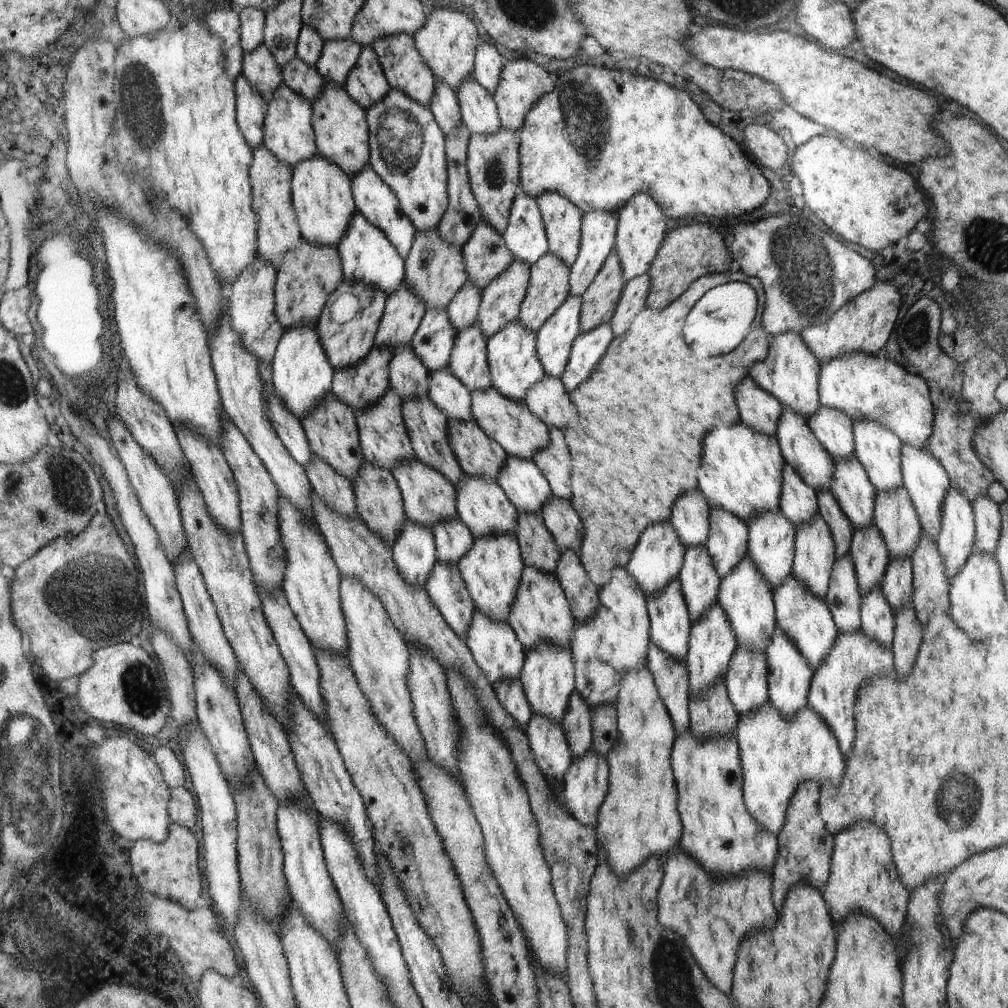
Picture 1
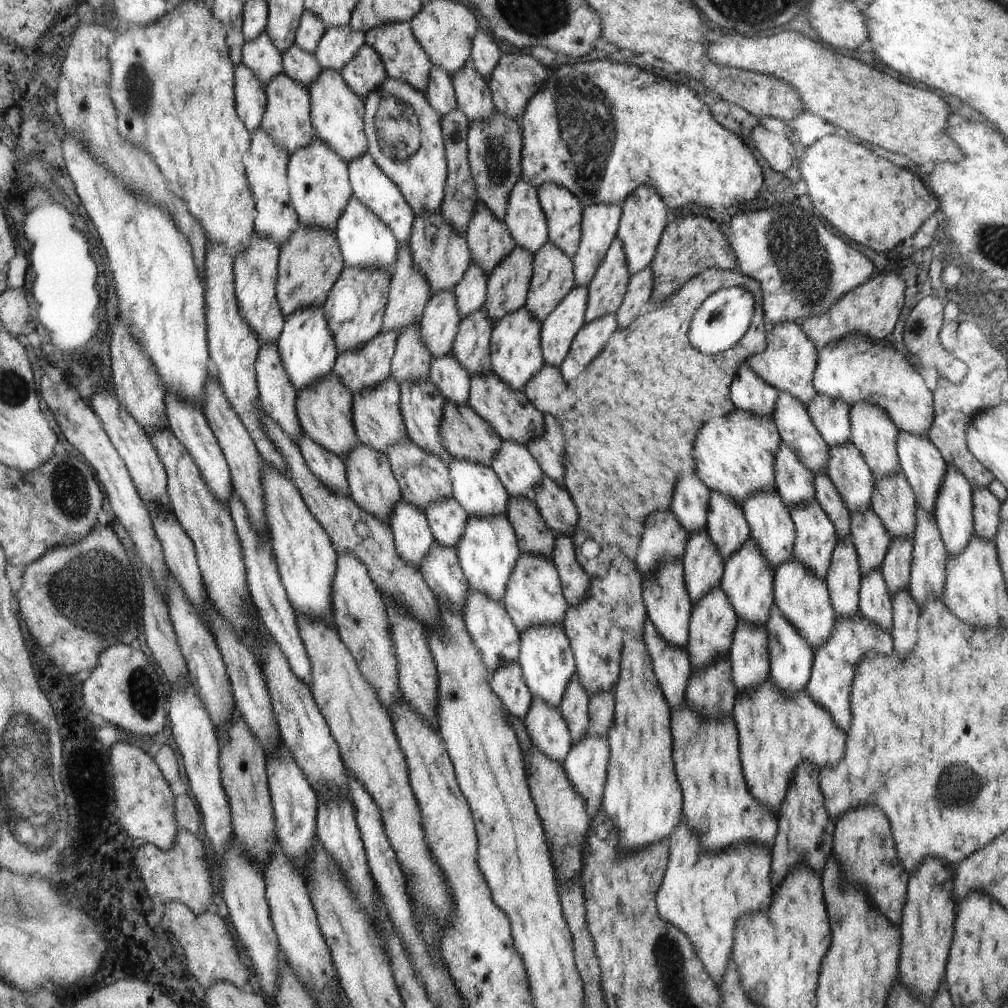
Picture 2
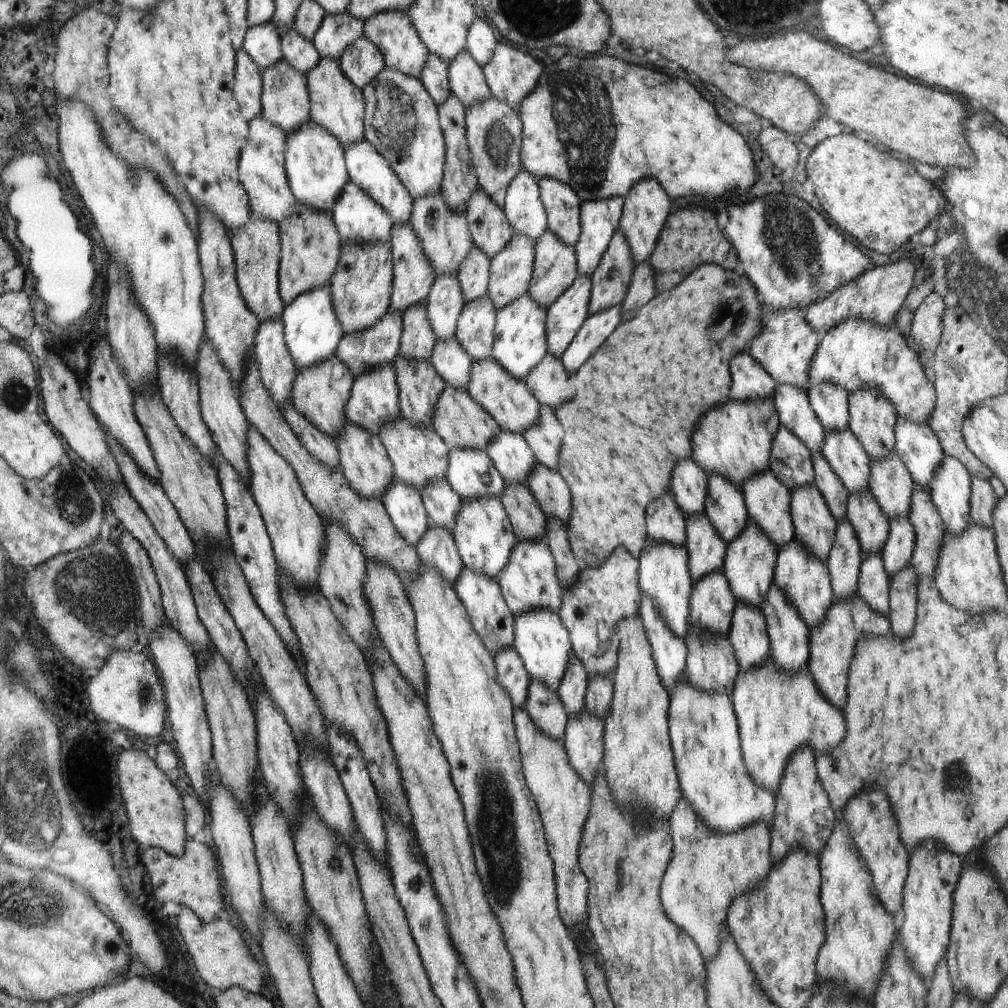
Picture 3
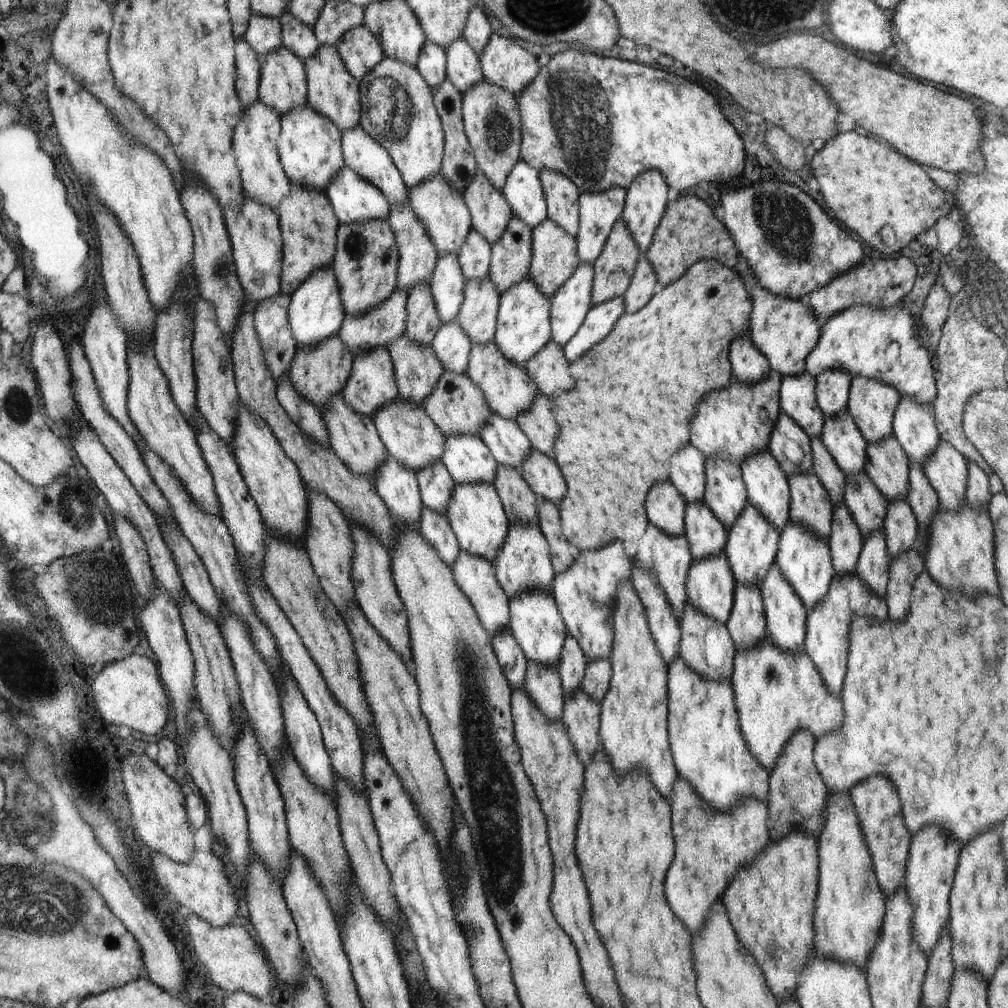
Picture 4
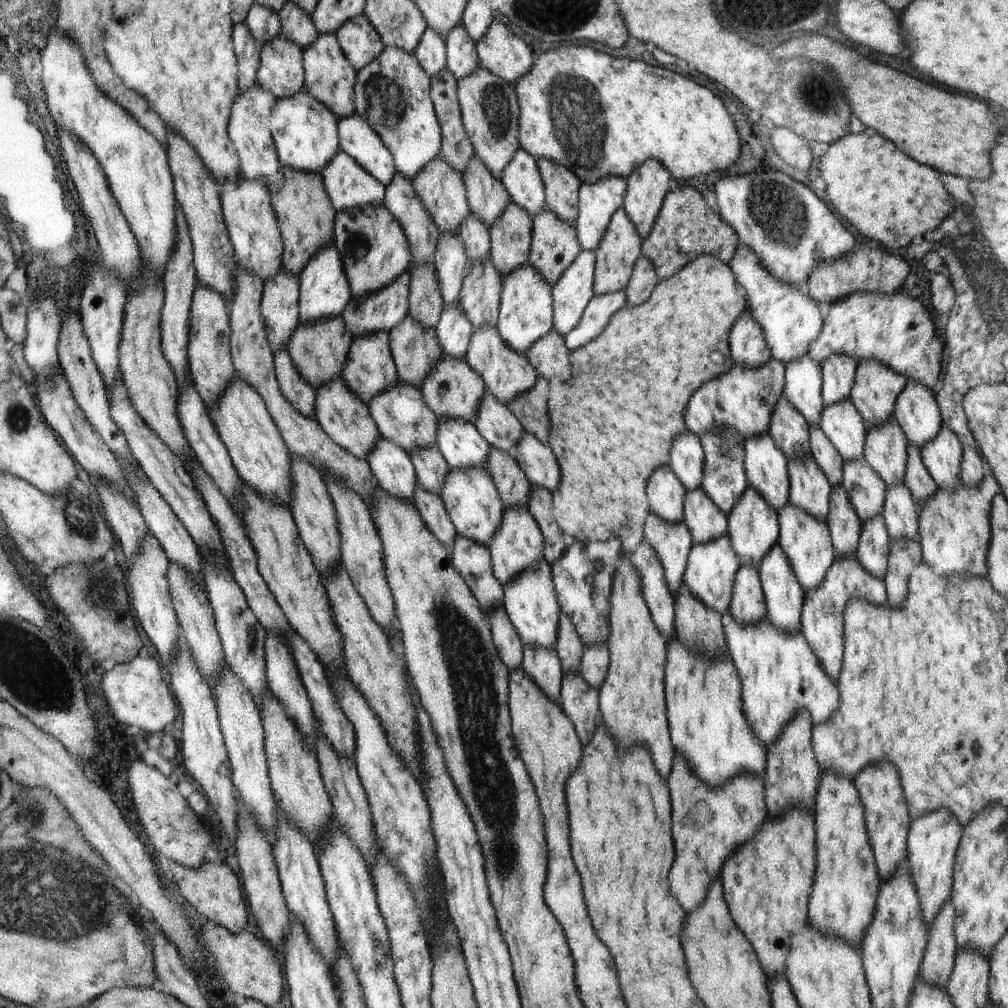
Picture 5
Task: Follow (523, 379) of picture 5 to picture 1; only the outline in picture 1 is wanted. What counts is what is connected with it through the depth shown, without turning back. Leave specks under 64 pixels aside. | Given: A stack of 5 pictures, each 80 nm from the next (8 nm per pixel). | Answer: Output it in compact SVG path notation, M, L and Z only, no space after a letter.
M492 385L471 392L471 416L491 439L501 444L508 455L531 459L550 443L548 424L536 416L524 401L512 400Z

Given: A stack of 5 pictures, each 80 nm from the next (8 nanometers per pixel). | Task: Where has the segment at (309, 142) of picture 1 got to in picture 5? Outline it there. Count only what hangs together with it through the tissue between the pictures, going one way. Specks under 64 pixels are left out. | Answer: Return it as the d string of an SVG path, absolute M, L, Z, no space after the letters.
M282 34L266 41L259 51L258 84L280 98L299 93L306 87L303 55L304 50Z

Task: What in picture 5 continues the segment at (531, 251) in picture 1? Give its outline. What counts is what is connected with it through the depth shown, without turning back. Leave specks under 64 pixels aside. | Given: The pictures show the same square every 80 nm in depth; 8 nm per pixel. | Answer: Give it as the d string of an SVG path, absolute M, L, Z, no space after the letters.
M522 147L506 166L502 182L511 195L510 202L526 209L532 218L546 205L546 185L543 183L538 161Z

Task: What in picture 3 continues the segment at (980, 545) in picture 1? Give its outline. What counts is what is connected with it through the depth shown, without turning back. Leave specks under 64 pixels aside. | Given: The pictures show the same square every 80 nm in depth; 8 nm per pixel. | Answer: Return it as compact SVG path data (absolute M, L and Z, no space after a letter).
M979 476L971 477L971 495L969 516L978 524L992 527L992 509L995 507L997 497L990 483Z

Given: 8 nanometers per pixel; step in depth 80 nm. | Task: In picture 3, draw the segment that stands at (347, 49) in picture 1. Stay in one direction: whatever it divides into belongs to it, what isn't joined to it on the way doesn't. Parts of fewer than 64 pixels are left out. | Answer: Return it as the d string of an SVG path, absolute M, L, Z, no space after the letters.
M347 10L341 13L325 13L317 33L311 40L322 57L334 57L337 61L344 48L364 34L364 22Z

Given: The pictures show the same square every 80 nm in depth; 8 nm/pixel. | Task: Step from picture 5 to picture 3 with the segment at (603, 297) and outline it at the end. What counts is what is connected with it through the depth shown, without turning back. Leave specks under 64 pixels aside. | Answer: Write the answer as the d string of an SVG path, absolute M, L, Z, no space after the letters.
M618 305L590 314L582 326L584 332L580 330L578 332L580 336L576 335L576 344L572 344L572 348L568 348L568 352L564 352L564 356L560 356L566 370L570 370L570 372L578 370L592 356L592 352L600 344L604 344L604 340L622 322L620 314L622 314L622 308Z

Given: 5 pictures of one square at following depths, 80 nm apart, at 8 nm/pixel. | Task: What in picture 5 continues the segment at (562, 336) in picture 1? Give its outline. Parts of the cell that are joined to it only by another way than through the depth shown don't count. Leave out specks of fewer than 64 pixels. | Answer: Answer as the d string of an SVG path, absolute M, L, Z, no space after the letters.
M580 251L576 264L568 270L564 280L558 279L553 287L554 328L568 334L582 320L583 312L595 296L596 252Z

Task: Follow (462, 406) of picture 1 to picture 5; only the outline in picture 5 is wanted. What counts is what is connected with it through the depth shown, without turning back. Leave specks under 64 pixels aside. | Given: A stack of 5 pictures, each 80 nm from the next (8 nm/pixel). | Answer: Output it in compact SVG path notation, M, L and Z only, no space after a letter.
M459 300L448 303L447 307L443 308L442 318L438 324L435 324L435 331L444 355L457 359L465 358L470 337L475 328L460 306Z

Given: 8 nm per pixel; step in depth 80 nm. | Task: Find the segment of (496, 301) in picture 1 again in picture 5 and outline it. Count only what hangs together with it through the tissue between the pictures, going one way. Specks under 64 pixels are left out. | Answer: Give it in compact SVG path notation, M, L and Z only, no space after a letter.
M515 202L508 203L497 223L489 228L490 256L503 278L530 259L532 234L534 218Z

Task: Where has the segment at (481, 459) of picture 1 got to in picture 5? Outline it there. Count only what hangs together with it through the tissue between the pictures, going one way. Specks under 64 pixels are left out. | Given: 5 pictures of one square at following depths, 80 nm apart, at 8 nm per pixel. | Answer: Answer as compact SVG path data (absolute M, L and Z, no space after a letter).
M443 355L433 364L421 388L424 400L435 412L438 421L459 418L471 422L474 415L479 412L480 399L483 399L484 394L487 393L483 376L480 376L480 373L475 371L465 358L457 359L450 355Z

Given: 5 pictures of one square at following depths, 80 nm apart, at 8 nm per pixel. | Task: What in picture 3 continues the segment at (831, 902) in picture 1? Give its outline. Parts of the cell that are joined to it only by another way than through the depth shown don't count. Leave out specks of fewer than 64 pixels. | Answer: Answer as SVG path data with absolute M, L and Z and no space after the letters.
M868 790L860 792L848 808L848 824L852 824L852 832L856 832L856 840L860 840L860 848L864 848L864 856L872 860L872 872L876 872L876 884L880 884L880 900L892 908L892 914L902 904L902 888L904 888L904 876L908 872L908 852L904 844L900 842L898 834L898 822L892 812L892 804L888 802L886 792L882 790Z

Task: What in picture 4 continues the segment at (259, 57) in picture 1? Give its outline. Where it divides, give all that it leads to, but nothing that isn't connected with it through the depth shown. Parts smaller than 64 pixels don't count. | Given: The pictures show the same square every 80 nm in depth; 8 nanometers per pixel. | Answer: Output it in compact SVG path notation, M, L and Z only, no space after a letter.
M251 14L243 38L262 61L269 52L282 45L281 22L276 17Z

